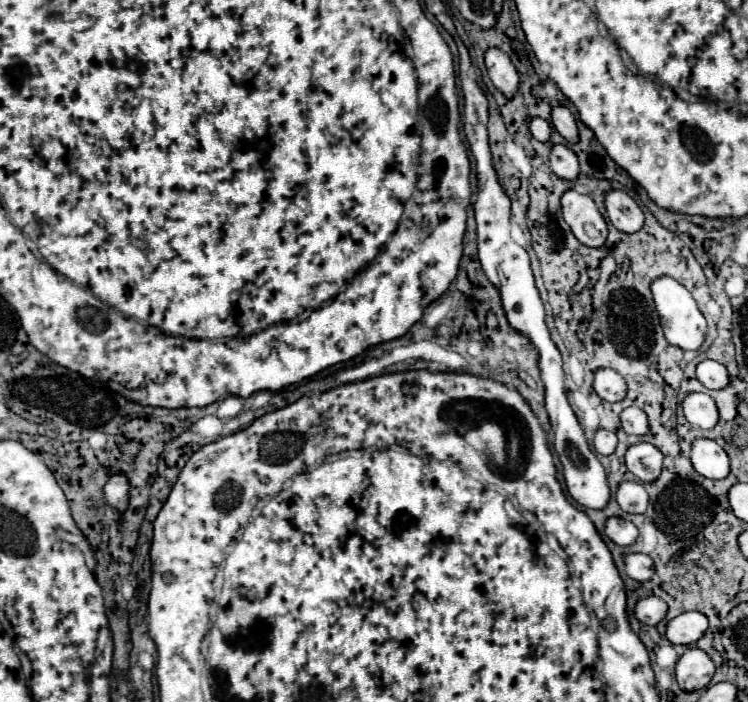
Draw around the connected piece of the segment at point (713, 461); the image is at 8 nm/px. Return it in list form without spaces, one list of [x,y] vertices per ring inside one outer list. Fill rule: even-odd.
[[[695,440],[691,446],[691,462],[699,474],[711,480],[727,478],[729,456],[715,440]]]

